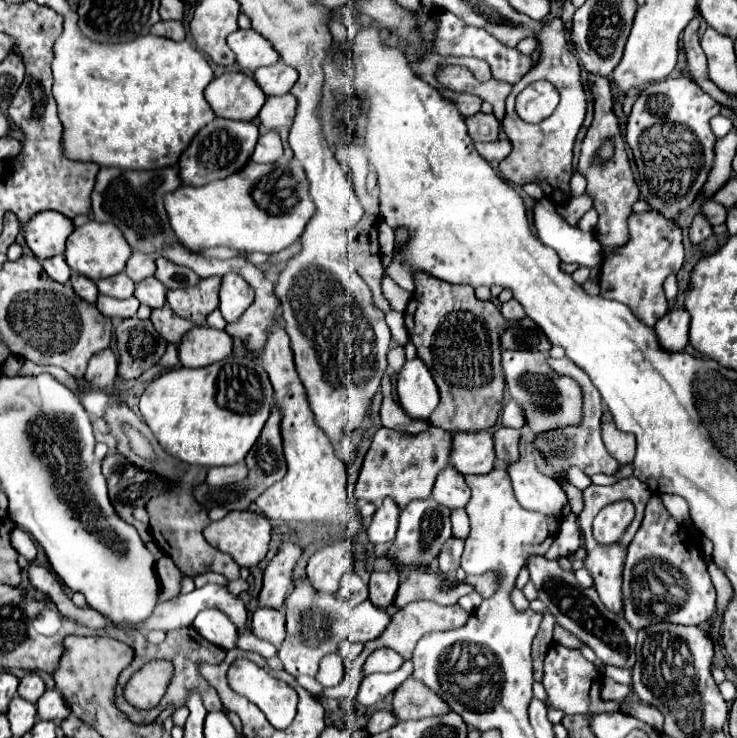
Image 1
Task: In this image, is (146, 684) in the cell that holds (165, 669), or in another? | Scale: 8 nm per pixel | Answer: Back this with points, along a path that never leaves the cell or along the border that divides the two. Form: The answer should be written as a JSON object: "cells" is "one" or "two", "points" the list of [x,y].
{"cells":"one","points":[[154,678]]}

